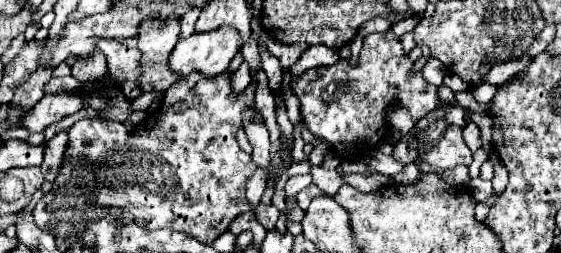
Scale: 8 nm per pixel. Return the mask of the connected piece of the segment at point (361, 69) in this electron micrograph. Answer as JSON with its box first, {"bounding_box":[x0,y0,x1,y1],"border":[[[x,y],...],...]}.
{"bounding_box":[289,29,437,159],"border":[[[389,29],[363,39],[357,65],[351,65],[351,59],[339,59],[331,67],[309,69],[299,77],[291,77],[289,89],[299,97],[303,125],[313,137],[323,139],[341,159],[349,159],[371,151],[385,139],[389,107],[407,109],[413,121],[423,119],[437,107],[437,87],[427,83],[421,71],[413,71],[413,65],[401,41]]]}

